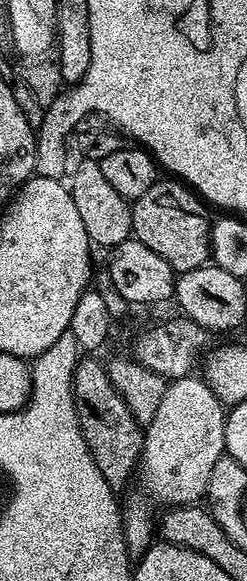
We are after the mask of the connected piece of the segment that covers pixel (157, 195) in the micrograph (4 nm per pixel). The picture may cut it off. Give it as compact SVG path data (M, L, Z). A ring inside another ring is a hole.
M167 177L164 183L163 180L156 181L149 193L131 203L131 233L141 241L141 245L149 245L153 253L165 257L165 261L169 261L169 265L177 273L206 267L212 258L213 224L212 217L207 216L207 210L208 204L192 188Z

